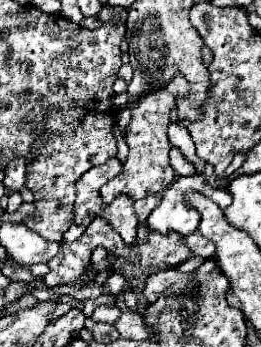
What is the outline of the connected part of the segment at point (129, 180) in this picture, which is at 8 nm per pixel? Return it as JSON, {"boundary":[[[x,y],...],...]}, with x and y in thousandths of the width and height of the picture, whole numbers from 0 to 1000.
{"boundary":[[[682,210],[659,228],[667,233],[651,233],[636,251],[613,251],[613,256],[590,256],[590,262],[536,274],[529,291],[490,308],[506,326],[506,343],[483,366],[475,395],[498,424],[498,447],[475,470],[475,493],[460,504],[444,504],[429,522],[398,527],[383,545],[383,562],[406,585],[421,585],[421,573],[437,573],[460,556],[498,562],[506,573],[544,573],[544,568],[590,562],[590,556],[636,545],[674,516],[674,499],[667,499],[651,458],[644,458],[651,406],[636,395],[636,366],[651,354],[651,314],[674,303],[682,274],[713,274],[720,239]]]}

